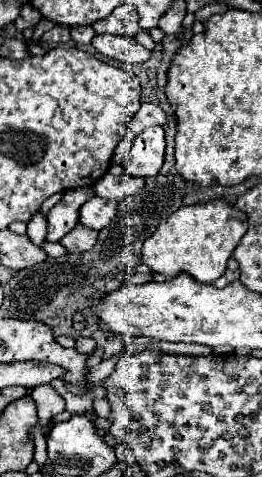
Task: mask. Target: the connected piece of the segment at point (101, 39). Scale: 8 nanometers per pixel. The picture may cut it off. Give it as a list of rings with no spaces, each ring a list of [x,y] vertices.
[[[96,35],[92,45],[98,53],[118,59],[122,63],[144,63],[150,59],[150,51],[144,49],[136,39],[124,35]]]

